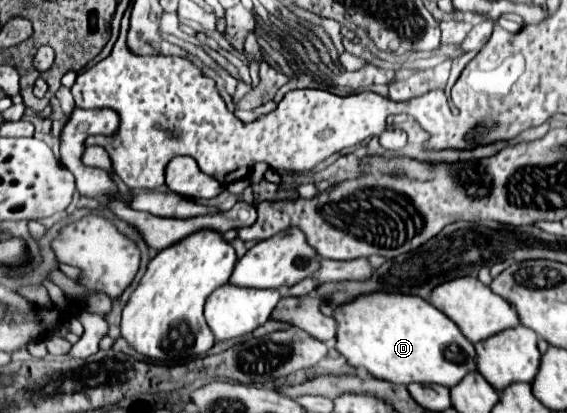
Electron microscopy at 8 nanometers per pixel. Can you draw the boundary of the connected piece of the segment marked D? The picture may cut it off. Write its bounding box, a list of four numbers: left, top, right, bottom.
[335,293,477,387]

